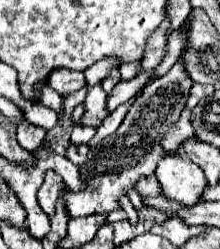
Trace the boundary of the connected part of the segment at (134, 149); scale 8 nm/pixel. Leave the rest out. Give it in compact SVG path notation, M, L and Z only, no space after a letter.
M177 62L163 78L153 80L143 88L143 94L135 100L117 132L97 146L95 156L93 152L89 152L87 162L79 166L79 174L83 174L87 188L79 192L69 190L67 198L63 198L67 202L69 218L109 214L113 210L119 210L119 196L123 196L127 188L133 188L141 176L149 176L155 172L157 162L163 158L161 140L181 116L191 86L191 78L187 76L185 68Z

